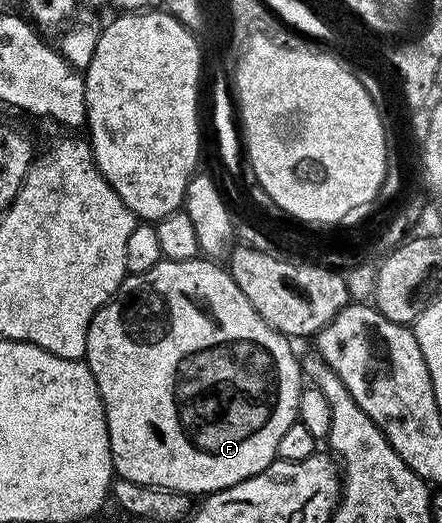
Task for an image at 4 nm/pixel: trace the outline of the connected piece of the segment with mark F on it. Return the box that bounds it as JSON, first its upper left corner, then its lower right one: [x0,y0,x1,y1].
[85,256,304,496]

